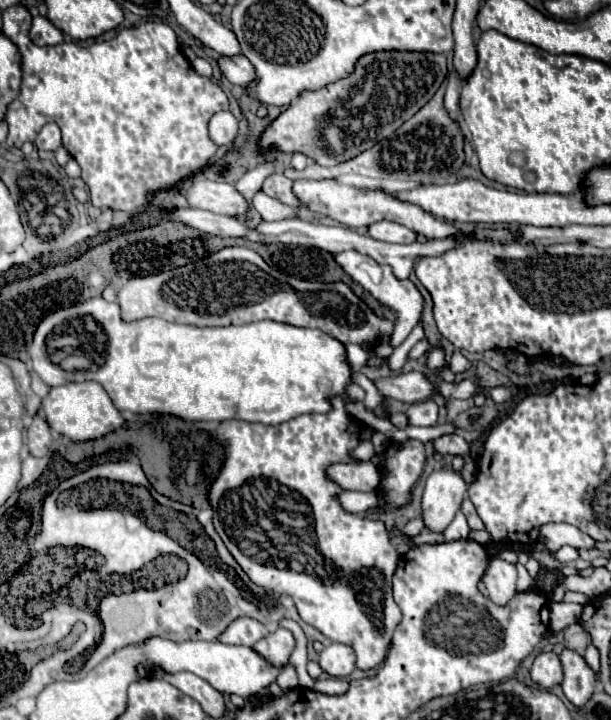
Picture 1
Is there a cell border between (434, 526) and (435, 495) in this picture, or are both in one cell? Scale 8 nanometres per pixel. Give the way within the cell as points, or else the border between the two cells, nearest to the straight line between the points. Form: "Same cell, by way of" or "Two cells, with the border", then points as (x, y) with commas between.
Same cell, by way of (435, 511)

